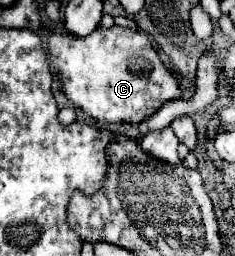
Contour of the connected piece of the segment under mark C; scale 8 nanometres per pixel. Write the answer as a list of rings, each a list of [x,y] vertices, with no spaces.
[[[113,25],[111,29],[97,27],[87,37],[47,33],[45,41],[63,93],[95,121],[139,125],[165,101],[181,99],[183,95],[179,81],[161,63],[149,37],[141,31]]]

